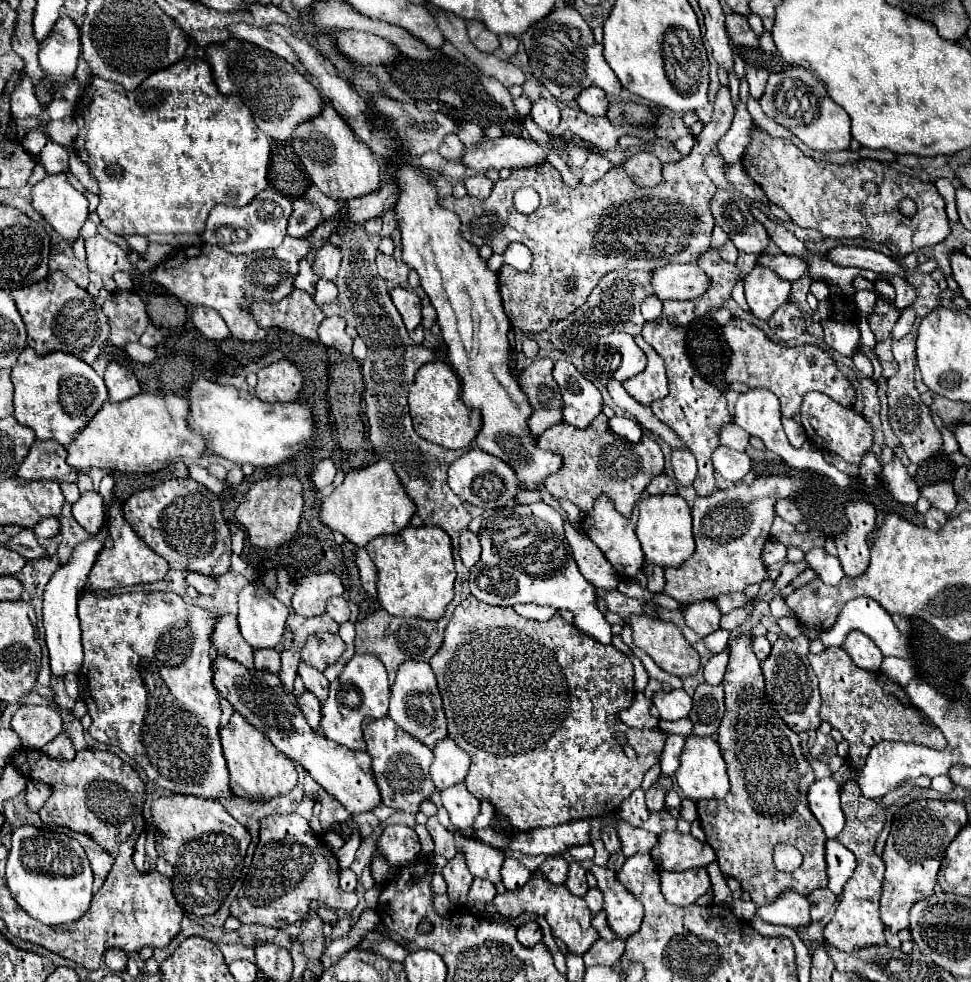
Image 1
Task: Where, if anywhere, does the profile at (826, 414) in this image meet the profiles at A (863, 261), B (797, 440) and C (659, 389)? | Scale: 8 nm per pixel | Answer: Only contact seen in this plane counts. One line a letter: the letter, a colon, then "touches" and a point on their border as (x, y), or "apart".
A: apart
B: touches (804, 431)
C: apart

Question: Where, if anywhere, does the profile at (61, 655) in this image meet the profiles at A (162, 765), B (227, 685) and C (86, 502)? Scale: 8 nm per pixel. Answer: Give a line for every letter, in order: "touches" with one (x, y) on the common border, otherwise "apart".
A: touches (80, 630)
B: apart
C: touches (100, 531)

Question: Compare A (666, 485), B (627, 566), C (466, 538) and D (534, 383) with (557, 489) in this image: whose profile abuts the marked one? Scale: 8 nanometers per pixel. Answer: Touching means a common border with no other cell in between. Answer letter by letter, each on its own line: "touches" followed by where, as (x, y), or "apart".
A: touches (653, 479)
B: touches (611, 502)
C: apart
D: touches (550, 427)

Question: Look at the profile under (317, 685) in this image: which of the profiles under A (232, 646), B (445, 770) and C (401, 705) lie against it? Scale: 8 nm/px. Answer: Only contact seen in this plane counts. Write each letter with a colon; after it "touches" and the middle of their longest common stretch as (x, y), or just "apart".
A: apart
B: apart
C: apart

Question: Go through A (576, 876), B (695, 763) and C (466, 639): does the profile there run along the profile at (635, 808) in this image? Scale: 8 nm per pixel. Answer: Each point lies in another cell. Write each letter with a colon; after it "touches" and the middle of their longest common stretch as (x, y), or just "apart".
A: apart
B: apart
C: touches (625, 799)

